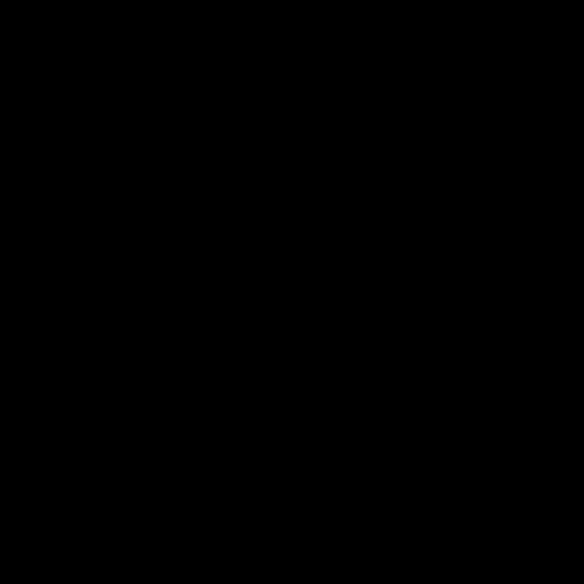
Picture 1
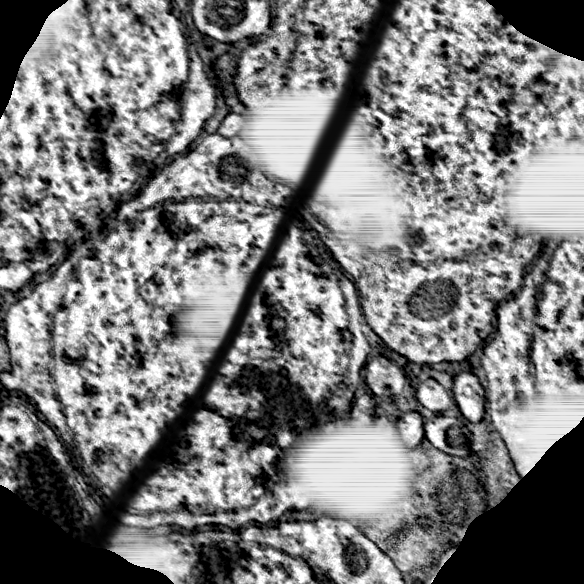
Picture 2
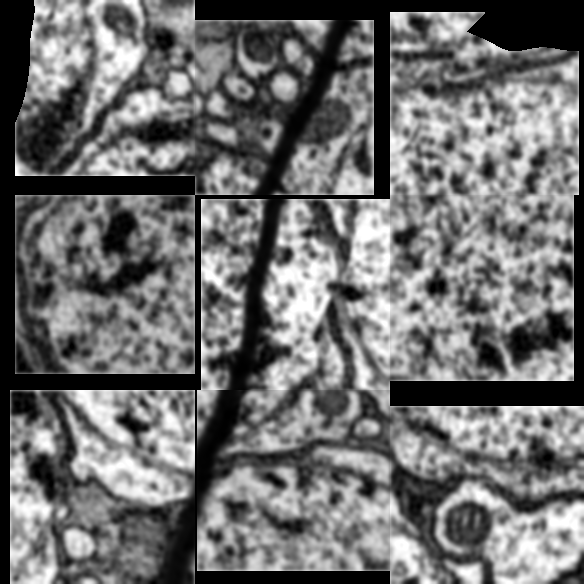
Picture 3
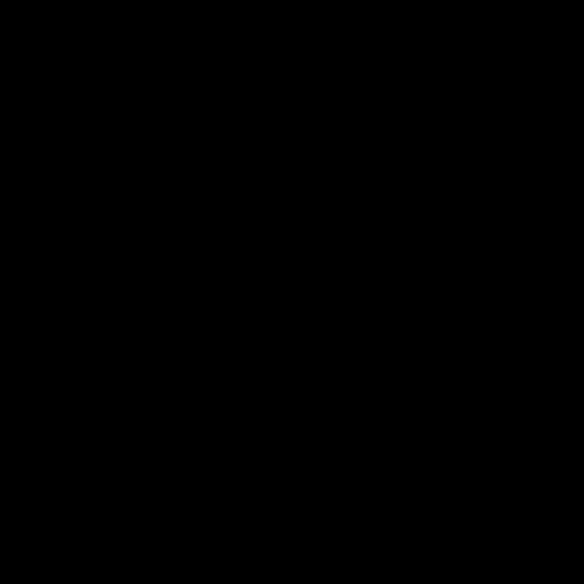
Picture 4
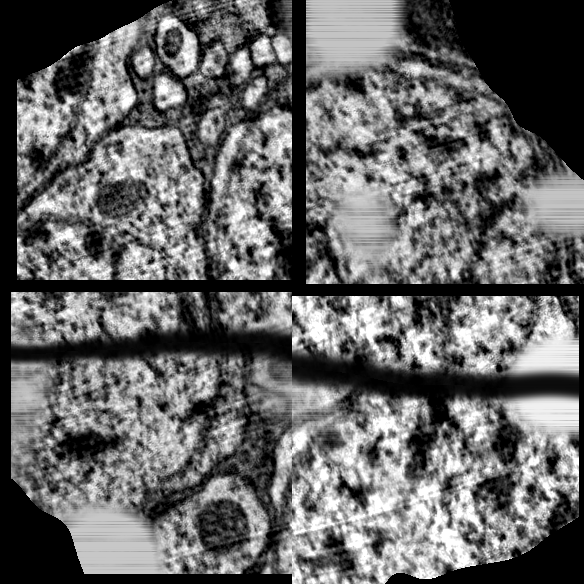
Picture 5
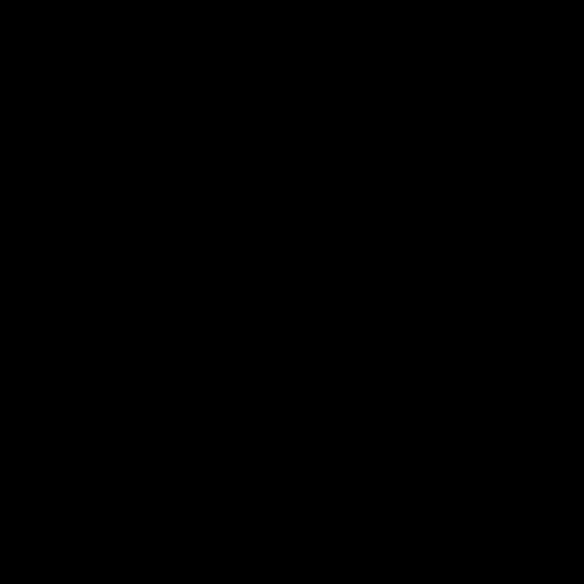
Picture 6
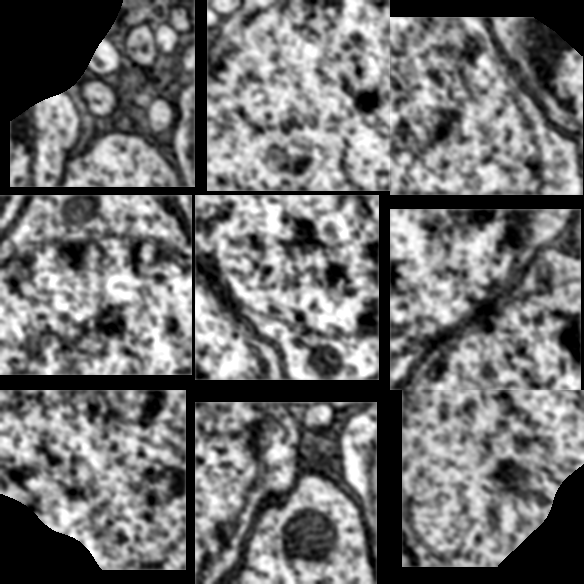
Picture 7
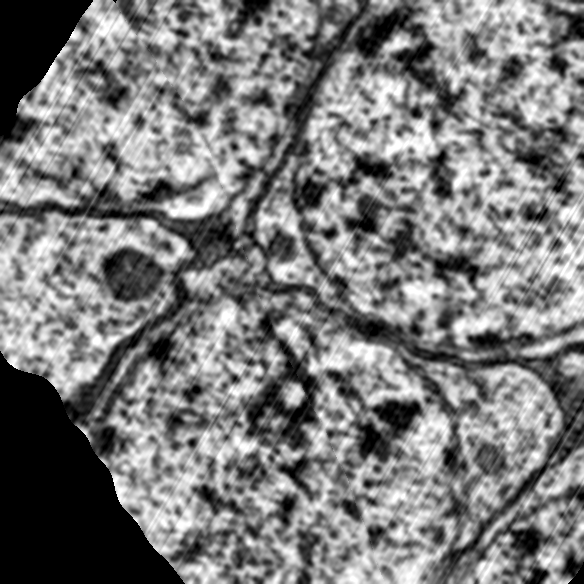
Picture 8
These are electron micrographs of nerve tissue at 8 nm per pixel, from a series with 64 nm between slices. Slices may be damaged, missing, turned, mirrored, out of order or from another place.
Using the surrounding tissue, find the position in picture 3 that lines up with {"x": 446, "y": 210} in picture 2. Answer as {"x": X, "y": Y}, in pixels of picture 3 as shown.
{"x": 399, "y": 179}

